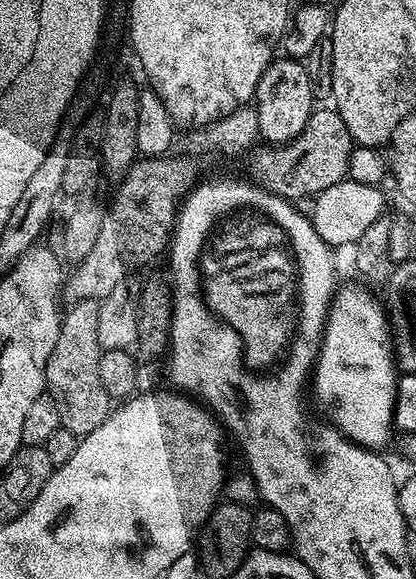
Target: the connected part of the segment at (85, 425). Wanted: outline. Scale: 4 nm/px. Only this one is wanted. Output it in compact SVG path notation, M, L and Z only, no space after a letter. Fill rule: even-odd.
M85 298L73 303L70 311L62 314L60 332L56 336L56 348L48 356L46 365L46 390L58 409L61 429L76 435L96 432L100 424L110 415L112 400L104 392L100 381L100 305L95 299Z

